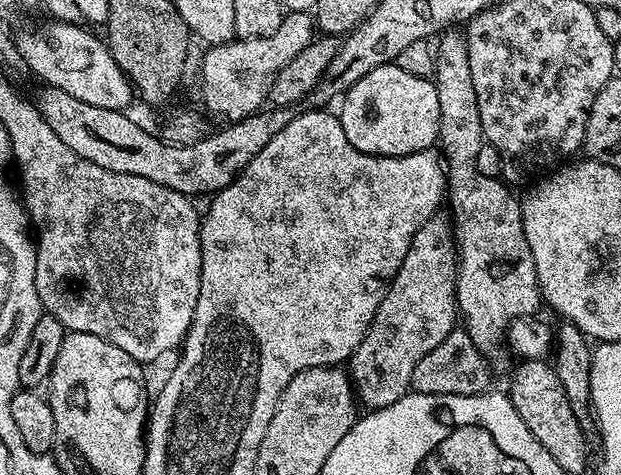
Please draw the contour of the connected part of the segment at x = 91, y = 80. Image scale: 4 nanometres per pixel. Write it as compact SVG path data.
M49 21L48 26L19 37L19 50L26 67L34 72L45 85L60 88L86 104L98 108L125 111L134 100L133 86L128 81L108 45L98 35L84 30L83 25L71 22Z

